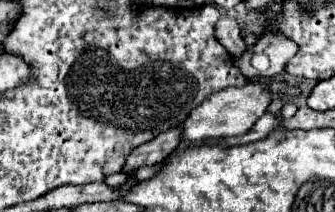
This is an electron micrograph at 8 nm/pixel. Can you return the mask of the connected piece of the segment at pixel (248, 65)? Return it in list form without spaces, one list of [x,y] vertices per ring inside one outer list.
[[[270,30],[258,38],[252,50],[236,60],[246,78],[272,78],[286,70],[286,62],[298,52],[298,46],[290,42],[282,32]]]

